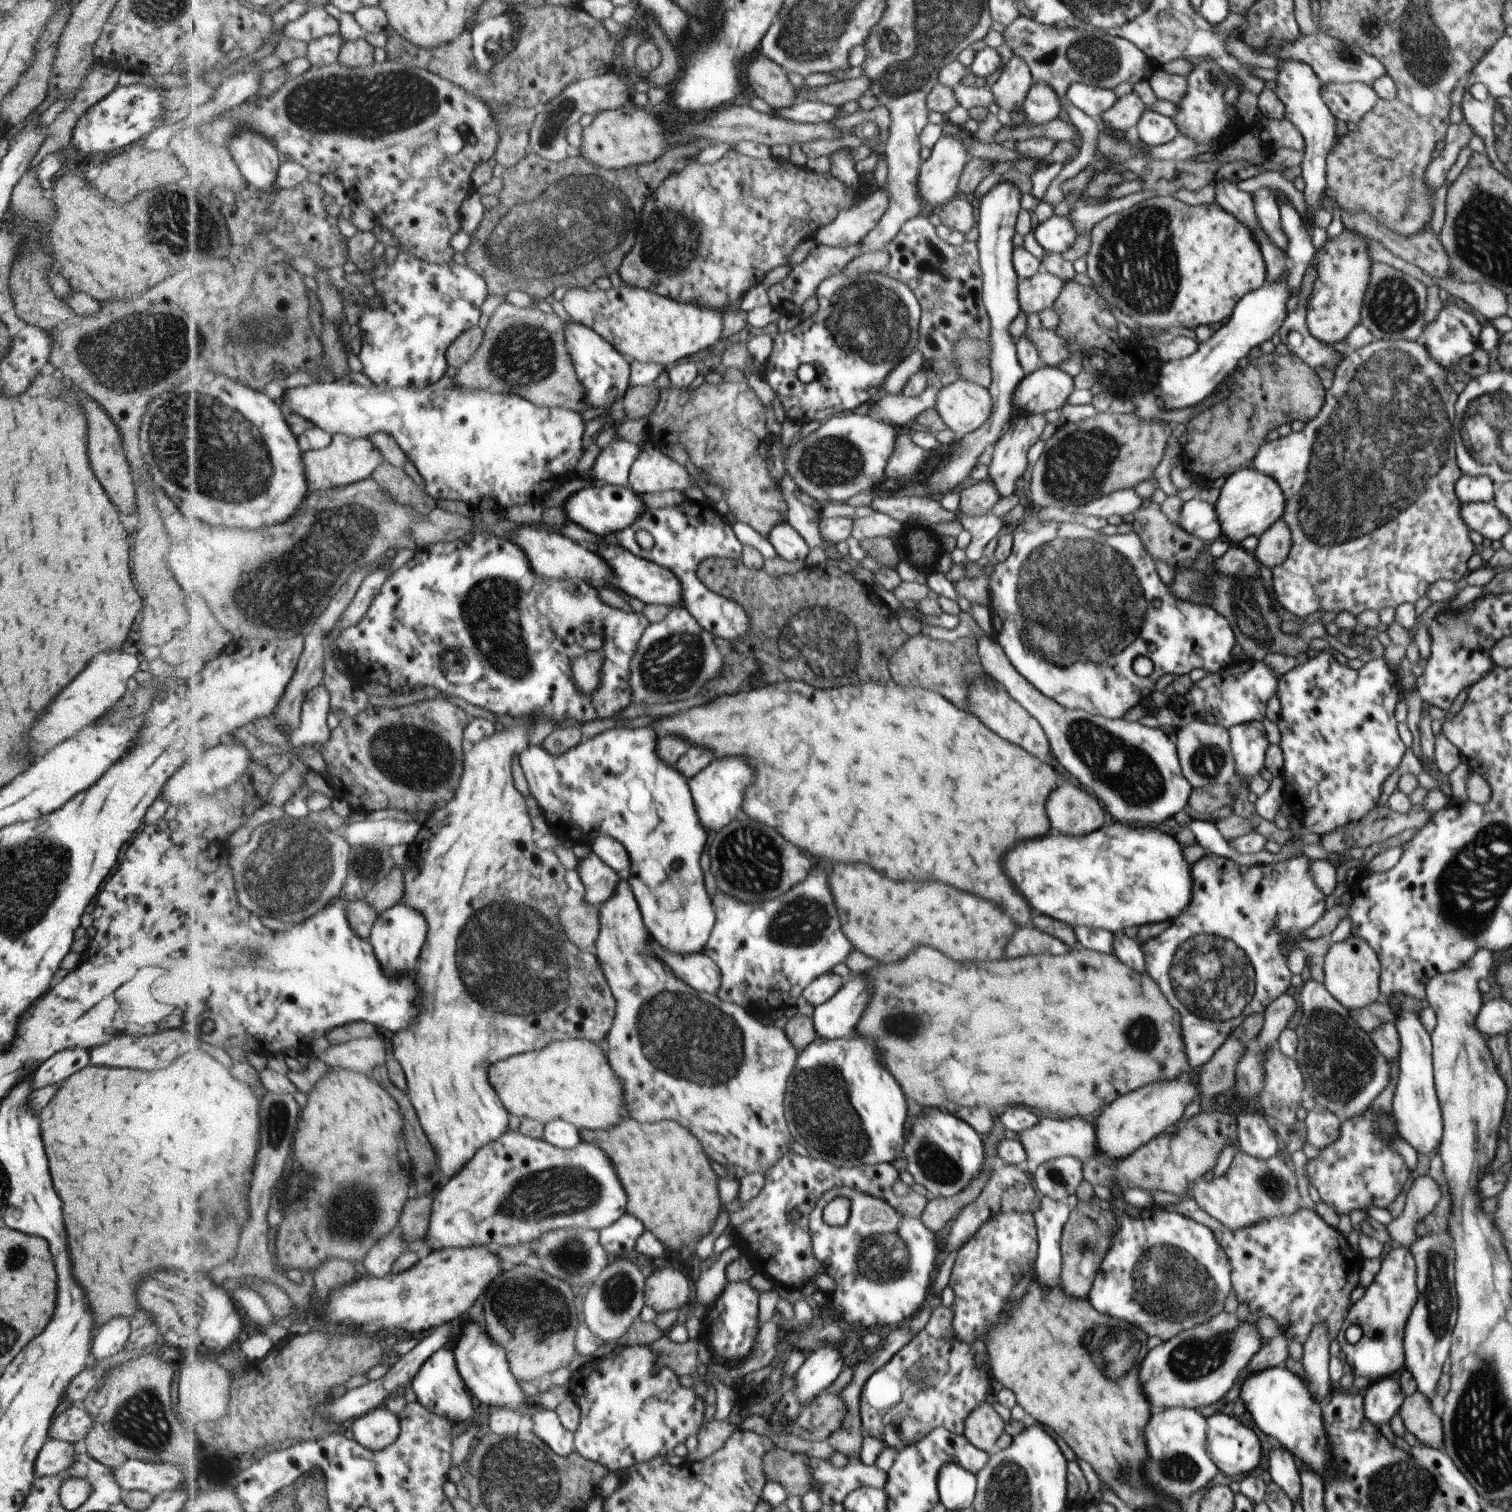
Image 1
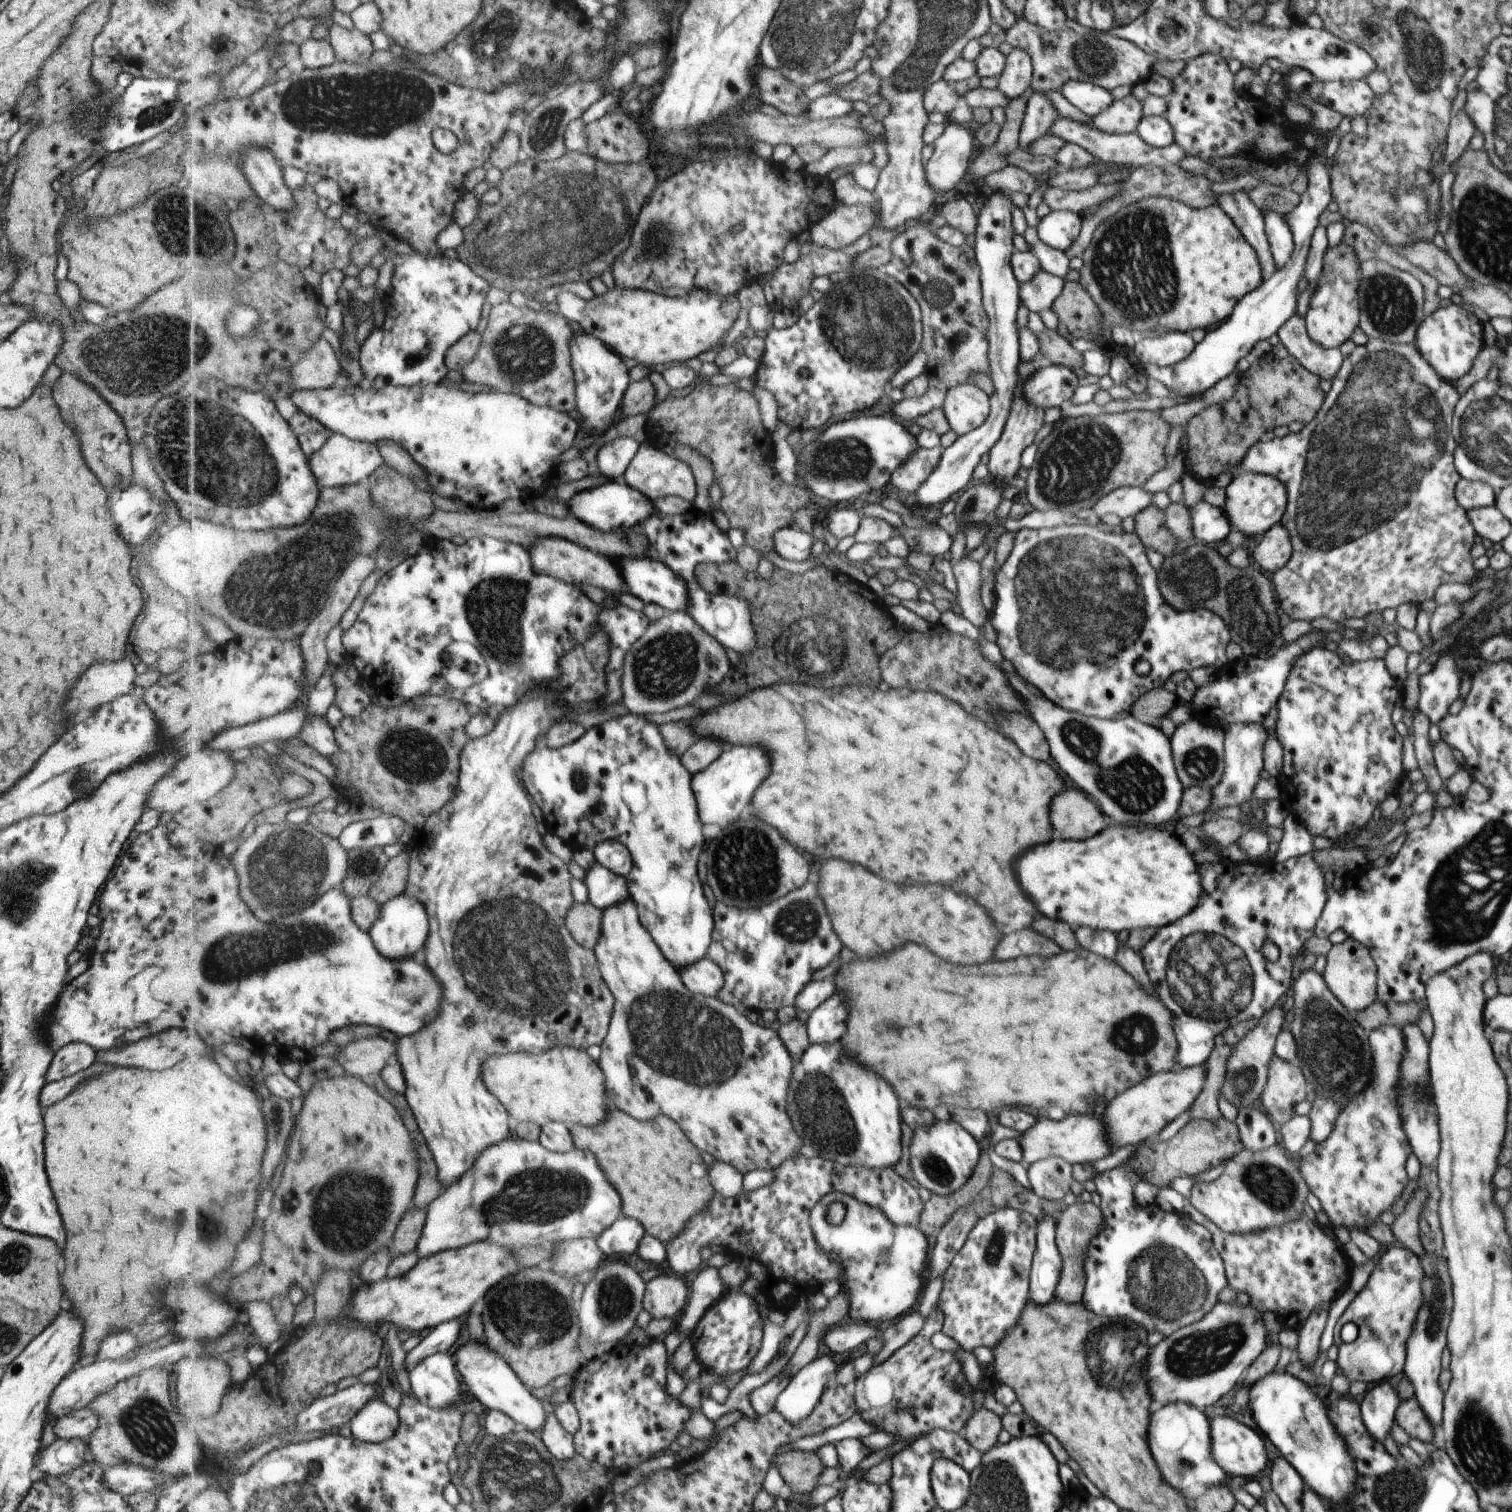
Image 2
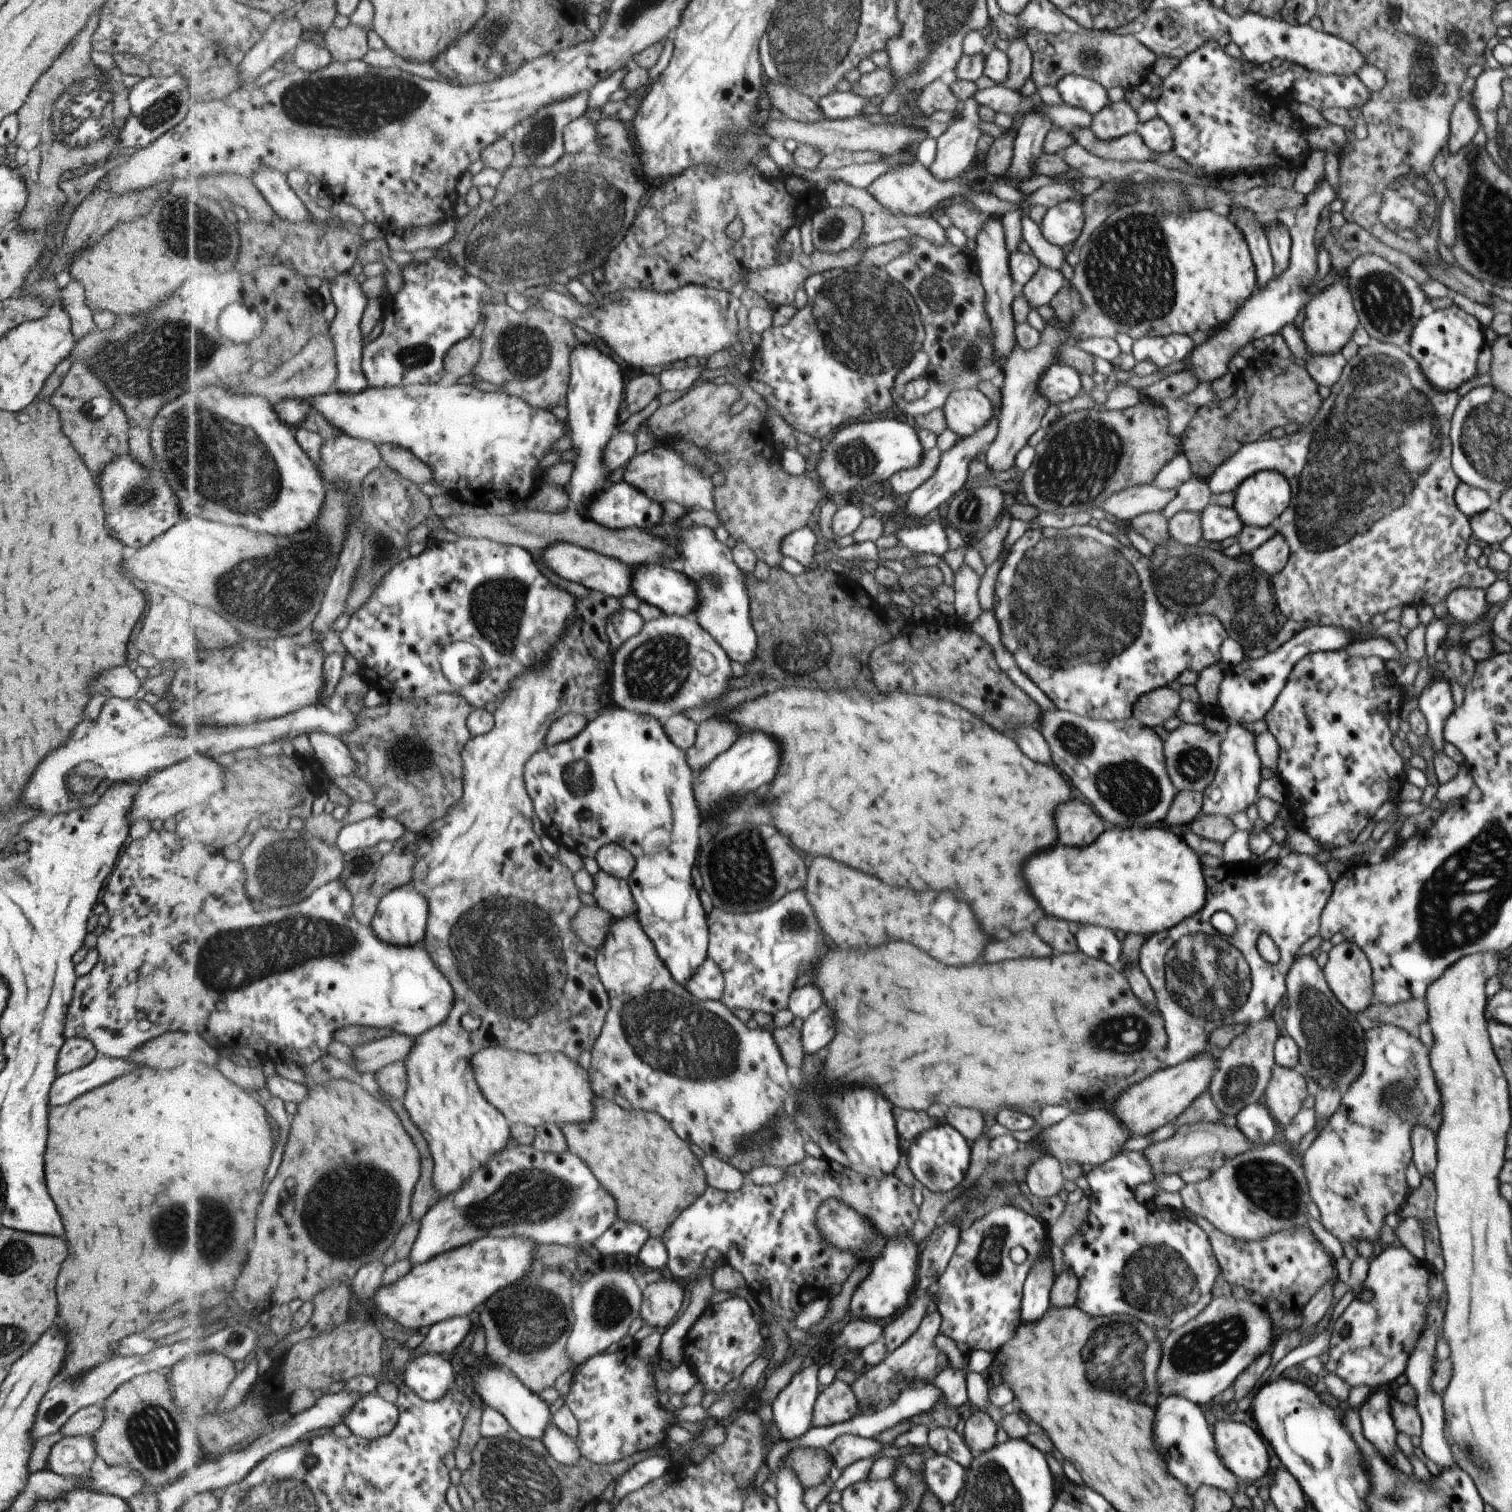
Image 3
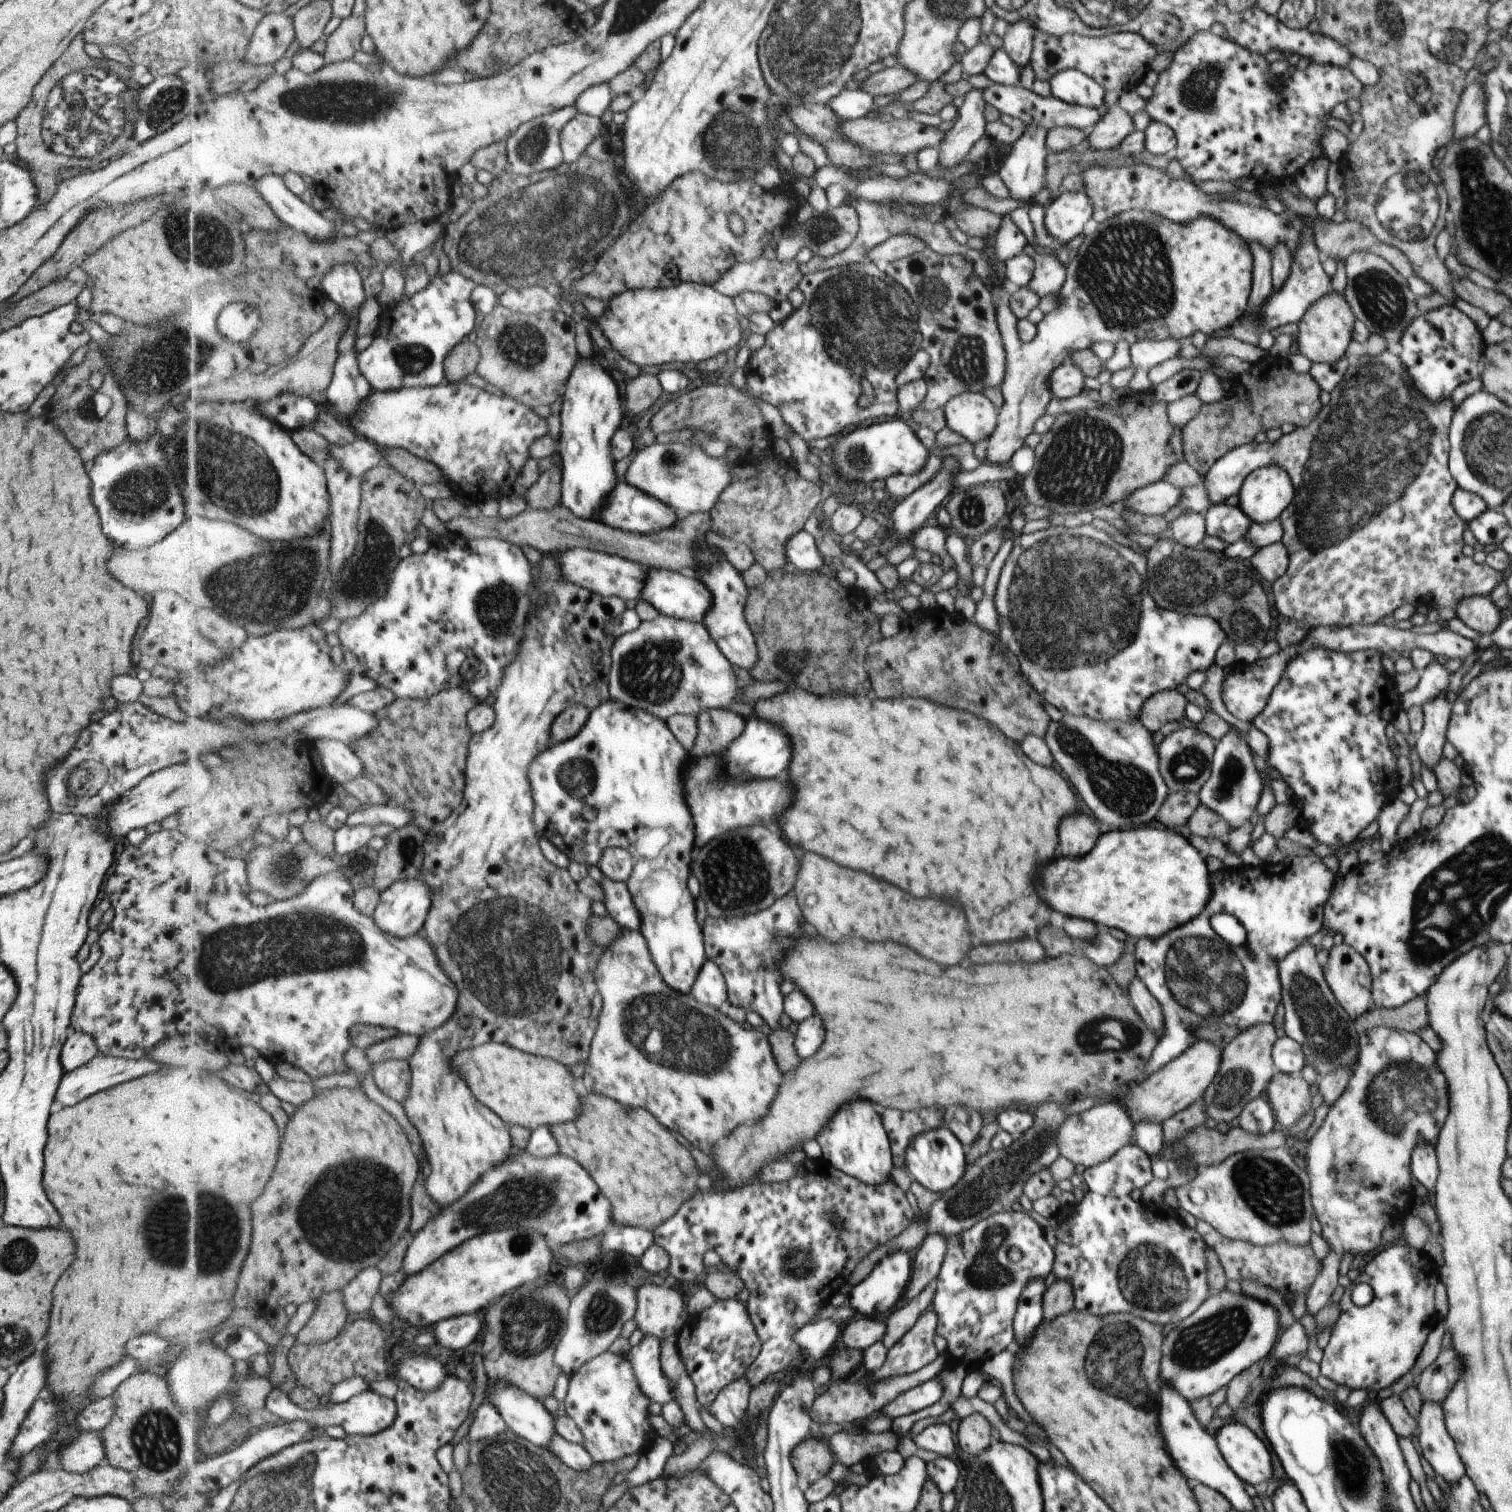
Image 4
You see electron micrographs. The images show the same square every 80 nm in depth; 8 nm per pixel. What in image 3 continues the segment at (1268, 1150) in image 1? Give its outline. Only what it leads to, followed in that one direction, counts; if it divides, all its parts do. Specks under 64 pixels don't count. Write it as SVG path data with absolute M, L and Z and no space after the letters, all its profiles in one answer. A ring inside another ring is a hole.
M1251 1104L1239 1112L1236 1125L1254 1145L1268 1145L1278 1124L1265 1105Z

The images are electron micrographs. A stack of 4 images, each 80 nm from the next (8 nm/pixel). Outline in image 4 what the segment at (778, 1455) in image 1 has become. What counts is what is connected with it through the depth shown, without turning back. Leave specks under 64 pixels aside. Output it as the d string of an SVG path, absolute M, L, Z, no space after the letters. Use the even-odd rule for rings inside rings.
M810 1435L793 1452L793 1463L804 1485L814 1484L827 1477L834 1466L834 1451L829 1440Z

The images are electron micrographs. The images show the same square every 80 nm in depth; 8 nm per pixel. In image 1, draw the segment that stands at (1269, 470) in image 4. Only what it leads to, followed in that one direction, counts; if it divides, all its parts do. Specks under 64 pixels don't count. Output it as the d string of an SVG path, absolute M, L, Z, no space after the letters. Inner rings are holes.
M1248 467L1234 471L1225 480L1213 507L1219 519L1222 538L1230 544L1240 544L1248 536L1266 534L1274 522L1283 518L1286 504L1282 486L1273 477Z

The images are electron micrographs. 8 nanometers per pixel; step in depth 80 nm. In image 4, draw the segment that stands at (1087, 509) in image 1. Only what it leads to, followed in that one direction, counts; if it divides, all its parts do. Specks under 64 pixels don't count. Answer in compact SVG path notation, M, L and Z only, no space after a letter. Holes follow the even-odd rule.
M1156 481L1155 483L1149 484L1147 487L1142 487L1136 490L1134 494L1130 495L1127 499L1122 499L1121 502L1116 504L1121 504L1121 506L1130 513L1138 513L1141 515L1160 515L1164 516L1175 504L1180 500L1181 489L1176 488L1172 484L1166 483L1164 481Z

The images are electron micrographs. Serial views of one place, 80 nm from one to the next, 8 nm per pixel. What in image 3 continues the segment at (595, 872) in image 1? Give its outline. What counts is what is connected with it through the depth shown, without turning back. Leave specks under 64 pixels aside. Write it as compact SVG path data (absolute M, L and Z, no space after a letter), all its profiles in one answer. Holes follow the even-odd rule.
M601 869L595 875L596 902L614 917L637 915L637 902L629 879L621 879Z

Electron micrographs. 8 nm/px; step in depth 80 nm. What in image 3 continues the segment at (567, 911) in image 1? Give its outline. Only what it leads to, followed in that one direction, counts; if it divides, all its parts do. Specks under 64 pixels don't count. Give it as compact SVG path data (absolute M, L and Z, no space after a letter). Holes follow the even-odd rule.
M599 904L584 905L582 910L572 918L572 930L586 946L601 949L608 938L614 920L611 912Z

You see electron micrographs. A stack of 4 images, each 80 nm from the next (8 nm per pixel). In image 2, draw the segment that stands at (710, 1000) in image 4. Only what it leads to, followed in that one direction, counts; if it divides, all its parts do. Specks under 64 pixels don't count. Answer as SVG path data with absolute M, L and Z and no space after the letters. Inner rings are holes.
M709 956L681 970L684 982L696 994L718 997L726 984L724 969Z

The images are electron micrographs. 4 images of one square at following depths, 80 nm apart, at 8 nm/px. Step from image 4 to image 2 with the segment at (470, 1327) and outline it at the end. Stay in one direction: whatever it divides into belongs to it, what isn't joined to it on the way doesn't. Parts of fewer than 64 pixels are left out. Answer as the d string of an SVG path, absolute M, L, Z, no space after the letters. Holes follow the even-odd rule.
M460 1320L445 1322L428 1331L421 1343L408 1353L405 1362L406 1369L411 1372L413 1368L417 1367L417 1364L430 1356L448 1352L460 1340L460 1334L462 1334Z

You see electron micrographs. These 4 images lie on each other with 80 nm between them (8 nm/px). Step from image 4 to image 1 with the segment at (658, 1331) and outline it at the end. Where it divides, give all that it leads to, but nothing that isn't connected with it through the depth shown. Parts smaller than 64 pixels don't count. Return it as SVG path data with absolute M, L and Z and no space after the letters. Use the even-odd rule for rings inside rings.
M662 1267L655 1269L647 1278L647 1304L658 1312L684 1308L692 1294L690 1278L678 1268Z

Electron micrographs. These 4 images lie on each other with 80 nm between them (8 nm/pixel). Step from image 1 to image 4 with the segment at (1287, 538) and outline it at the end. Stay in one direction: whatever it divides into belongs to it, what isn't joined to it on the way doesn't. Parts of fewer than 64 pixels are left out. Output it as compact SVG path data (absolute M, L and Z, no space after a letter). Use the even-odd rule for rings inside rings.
M1281 542L1260 547L1250 558L1250 562L1259 572L1260 577L1268 582L1279 579L1289 565L1289 552Z

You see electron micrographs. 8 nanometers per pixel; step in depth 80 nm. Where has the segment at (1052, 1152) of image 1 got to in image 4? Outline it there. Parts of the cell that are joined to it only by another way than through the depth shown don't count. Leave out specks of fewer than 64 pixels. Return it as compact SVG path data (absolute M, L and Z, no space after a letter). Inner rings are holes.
M1120 1101L1097 1104L1081 1113L1066 1117L1058 1126L1057 1148L1059 1155L1070 1160L1076 1166L1095 1167L1118 1154L1124 1146L1134 1143L1134 1124Z

